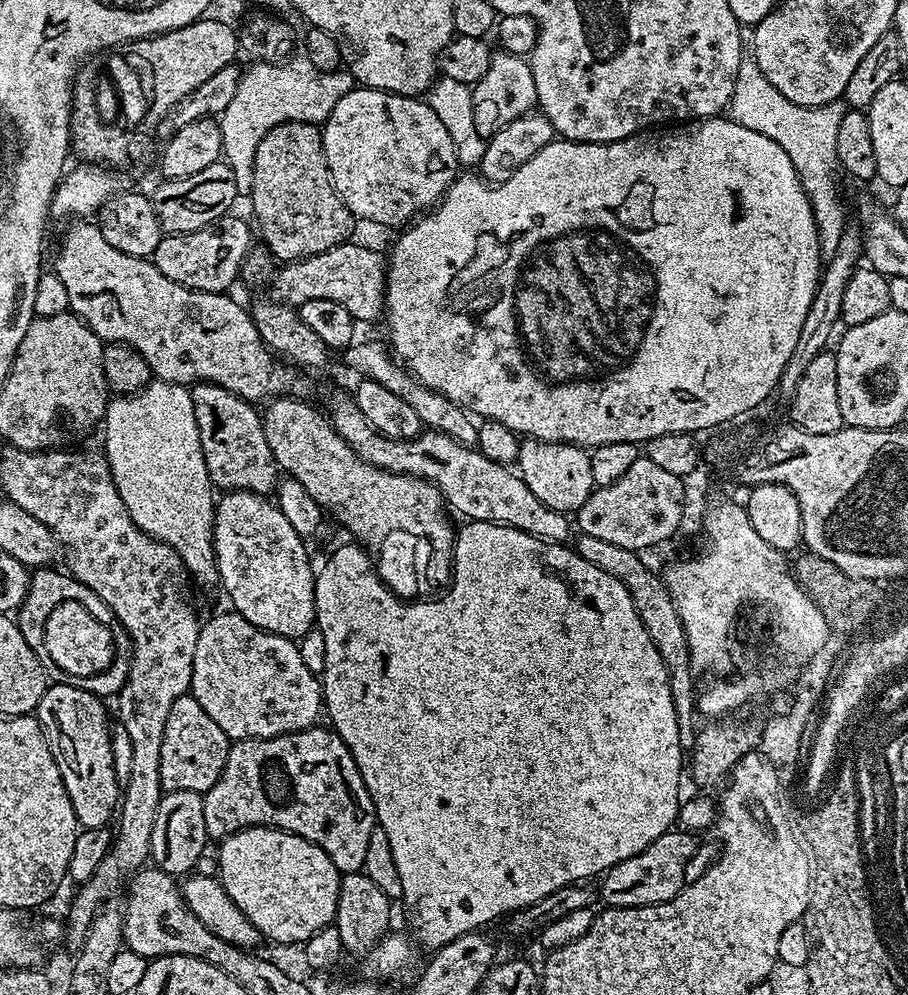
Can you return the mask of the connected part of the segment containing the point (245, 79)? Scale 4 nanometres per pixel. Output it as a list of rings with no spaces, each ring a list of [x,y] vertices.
[[[303,54],[293,55],[281,63],[256,62],[249,72],[241,75],[238,94],[230,101],[230,106],[218,118],[222,134],[223,159],[234,174],[237,193],[248,194],[252,191],[252,171],[254,154],[258,142],[274,130],[274,126],[286,122],[306,122],[323,125],[328,115],[350,94],[357,82],[347,70],[323,72],[318,70]]]

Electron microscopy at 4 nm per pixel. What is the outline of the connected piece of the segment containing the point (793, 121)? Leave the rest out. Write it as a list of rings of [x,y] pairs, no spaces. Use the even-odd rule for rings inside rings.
[[[751,50],[741,51],[738,78],[734,82],[734,94],[726,109],[727,115],[738,122],[738,126],[746,126],[746,130],[758,130],[758,134],[774,138],[774,142],[778,142],[778,146],[782,146],[782,150],[790,154],[790,162],[794,162],[794,170],[812,207],[820,254],[824,258],[834,255],[838,250],[838,242],[846,227],[844,204],[836,189],[836,139],[845,111],[843,99],[811,108],[798,106],[798,102],[790,102],[790,98],[782,98],[781,92],[775,86],[770,86],[766,74],[758,70],[758,62]]]

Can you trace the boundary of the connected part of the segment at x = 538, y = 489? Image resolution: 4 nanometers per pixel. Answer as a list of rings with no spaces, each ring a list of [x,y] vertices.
[[[521,439],[518,471],[526,486],[534,490],[534,498],[538,498],[555,512],[575,514],[582,502],[590,498],[594,487],[590,478],[590,455],[579,444],[555,444],[545,440]]]

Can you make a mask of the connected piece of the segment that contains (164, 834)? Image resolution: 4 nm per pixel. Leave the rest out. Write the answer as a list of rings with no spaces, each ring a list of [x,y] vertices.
[[[190,790],[164,792],[158,802],[158,815],[154,818],[154,834],[150,834],[151,863],[167,876],[183,878],[203,858],[207,844],[210,844],[210,837],[206,830],[203,795]]]

